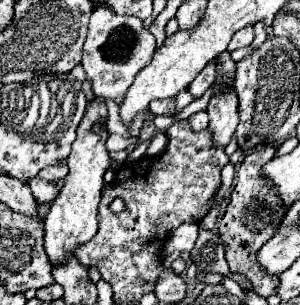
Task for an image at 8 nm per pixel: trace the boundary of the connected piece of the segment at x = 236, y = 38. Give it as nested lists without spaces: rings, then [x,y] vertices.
[[[252,26],[242,28],[242,30],[238,30],[238,32],[232,36],[232,42],[228,44],[228,50],[234,52],[234,50],[238,50],[238,48],[244,48],[244,46],[248,46],[248,44],[252,42],[252,38],[254,38],[254,28],[252,28]]]

